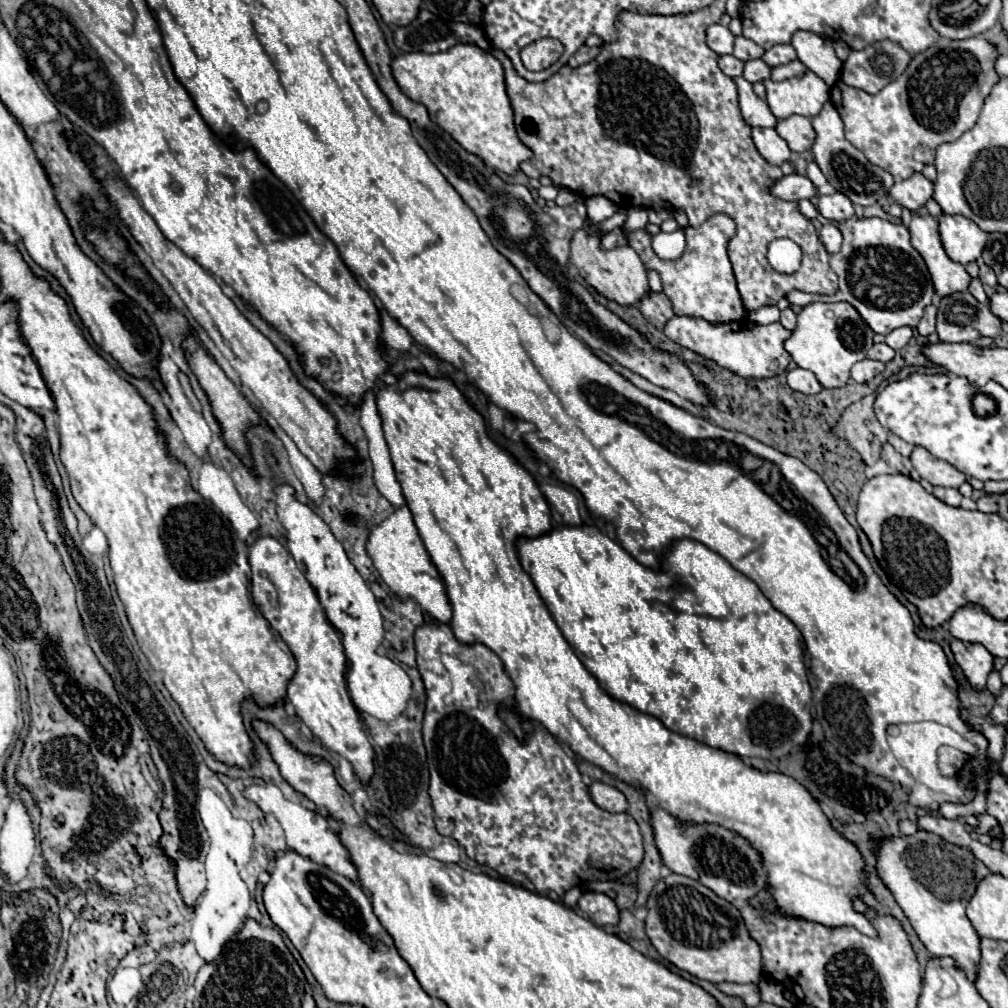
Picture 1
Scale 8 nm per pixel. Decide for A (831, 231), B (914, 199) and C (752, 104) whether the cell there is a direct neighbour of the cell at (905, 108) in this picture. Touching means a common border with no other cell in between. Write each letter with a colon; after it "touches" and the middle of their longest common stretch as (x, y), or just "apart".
A: apart
B: touches (909, 176)
C: apart

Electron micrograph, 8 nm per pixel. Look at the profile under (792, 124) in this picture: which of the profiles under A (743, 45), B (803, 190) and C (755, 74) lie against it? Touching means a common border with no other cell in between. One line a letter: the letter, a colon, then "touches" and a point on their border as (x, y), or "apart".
A: apart
B: apart
C: apart

